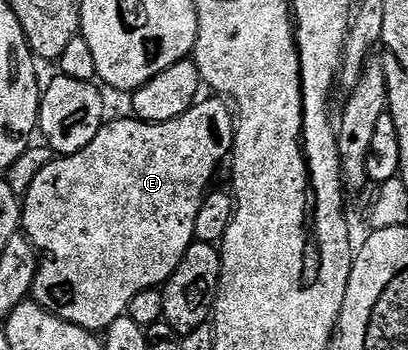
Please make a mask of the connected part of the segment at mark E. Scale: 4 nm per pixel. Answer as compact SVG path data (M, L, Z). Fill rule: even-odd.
M203 97L193 106L190 106L188 112L184 112L167 122L148 123L133 116L118 118L115 122L107 121L96 138L82 151L66 157L55 157L53 159L55 162L48 163L31 180L26 194L24 190L21 229L31 244L34 245L35 250L40 252L40 265L37 274L34 275L33 301L43 306L48 313L57 314L66 322L71 322L91 332L105 332L114 320L129 311L132 300L136 300L136 296L140 296L140 292L161 287L172 276L172 272L178 267L180 260L196 240L194 236L196 212L200 212L200 204L211 185L209 182L214 178L214 169L225 158L227 161L228 155L234 148L235 115L232 113L231 107L221 97L209 97Z

